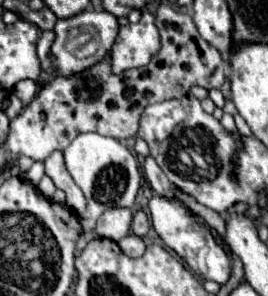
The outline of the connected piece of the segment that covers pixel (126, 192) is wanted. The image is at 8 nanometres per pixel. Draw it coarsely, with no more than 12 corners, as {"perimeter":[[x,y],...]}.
{"perimeter":[[78,134],[66,168],[86,196],[84,232],[132,208],[136,156],[116,138]]}

